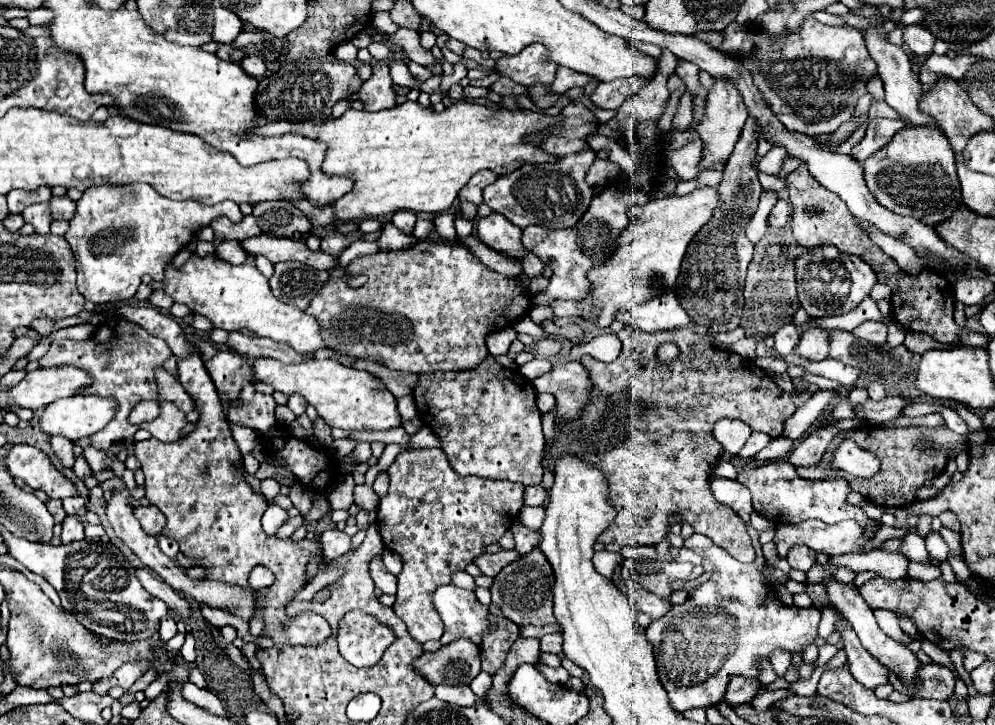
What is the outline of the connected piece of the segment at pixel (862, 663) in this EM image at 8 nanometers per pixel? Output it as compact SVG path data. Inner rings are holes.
M841 618L837 620L837 628L843 630L843 642L845 642L845 652L847 660L851 664L851 674L857 682L861 682L865 688L875 690L881 684L889 682L889 670L883 664L877 664L877 660L861 646L857 634L849 624Z

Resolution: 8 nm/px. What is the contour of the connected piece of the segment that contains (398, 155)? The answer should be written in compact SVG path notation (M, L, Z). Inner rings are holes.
M405 102L397 108L391 108L391 110L381 110L381 112L367 112L367 110L347 110L341 118L331 118L327 120L325 124L295 124L295 122L289 122L280 120L276 122L269 122L269 124L261 124L261 126L255 126L251 132L257 134L257 136L281 136L281 134L287 134L287 132L293 132L293 134L301 134L301 136L307 136L311 140L317 140L317 142L323 142L327 144L327 152L325 152L325 160L323 160L323 166L321 170L327 174L327 176L349 176L353 180L353 190L347 192L345 196L341 196L339 200L333 202L333 208L335 208L335 220L339 222L347 222L347 220L365 220L365 218L379 218L379 216L385 216L385 214L393 214L393 212L399 212L399 210L413 210L417 214L441 214L445 210L449 210L449 206L453 204L453 200L457 198L459 190L469 182L469 178L473 174L477 174L479 170L483 168L489 168L493 172L497 172L499 176L503 174L509 174L513 172L513 168L521 162L531 162L531 164L537 164L537 162L547 162L547 160L555 160L555 156L551 154L545 154L541 148L539 148L539 142L537 144L525 144L525 140L521 140L521 136L525 136L525 132L533 132L533 128L541 128L541 124L553 124L553 120L557 120L557 116L545 116L545 114L539 114L539 112L531 112L531 110L521 110L521 112L505 112L503 108L485 108L485 106L479 106L479 104L471 104L471 102L457 102L449 108L445 108L443 112L433 112L431 108L423 108L421 104L417 102Z

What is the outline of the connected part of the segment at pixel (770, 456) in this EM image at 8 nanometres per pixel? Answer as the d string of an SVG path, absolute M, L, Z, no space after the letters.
M779 436L779 438L773 438L757 456L755 456L755 462L757 464L765 464L765 462L775 462L775 460L783 460L787 458L787 454L793 450L793 442Z

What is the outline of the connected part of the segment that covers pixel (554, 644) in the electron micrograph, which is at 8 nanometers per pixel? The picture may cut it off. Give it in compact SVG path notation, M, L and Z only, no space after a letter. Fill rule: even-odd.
M547 634L541 638L541 650L559 654L561 652L561 634Z

